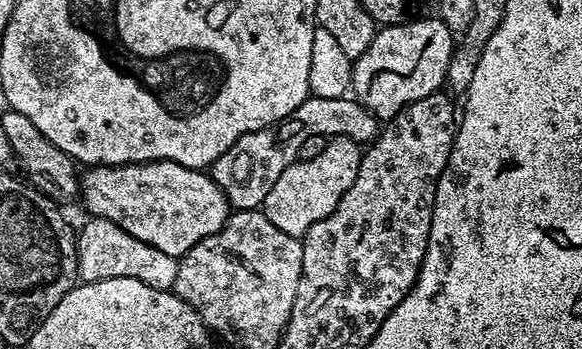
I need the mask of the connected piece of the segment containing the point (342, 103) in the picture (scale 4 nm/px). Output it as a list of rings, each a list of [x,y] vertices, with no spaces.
[[[309,95],[301,105],[294,107],[294,111],[290,111],[290,115],[286,115],[274,125],[267,125],[265,129],[250,131],[246,135],[242,135],[242,139],[238,139],[230,148],[222,151],[222,155],[218,155],[216,162],[210,166],[210,176],[214,183],[218,183],[218,187],[226,195],[229,206],[233,210],[260,209],[266,195],[270,195],[270,187],[274,187],[274,183],[278,183],[278,175],[282,175],[282,171],[286,171],[286,167],[290,167],[296,162],[298,147],[302,147],[302,142],[310,139],[310,135],[322,135],[329,139],[349,137],[350,140],[357,143],[371,143],[375,141],[376,134],[380,132],[381,128],[382,125],[378,118],[351,96],[322,99]]]

